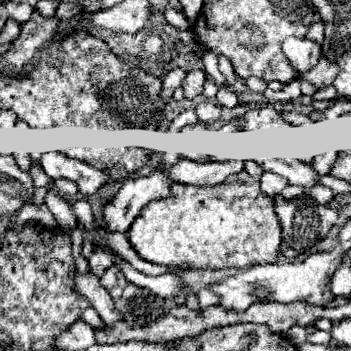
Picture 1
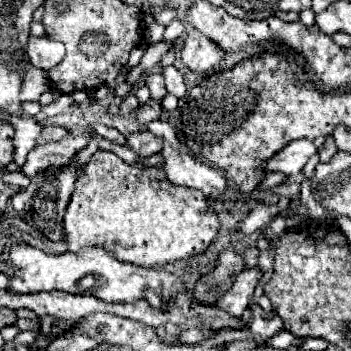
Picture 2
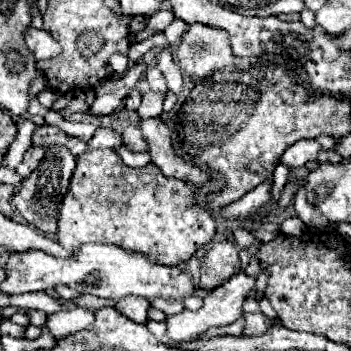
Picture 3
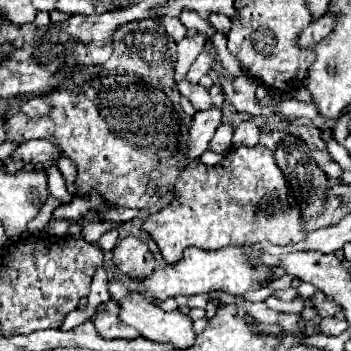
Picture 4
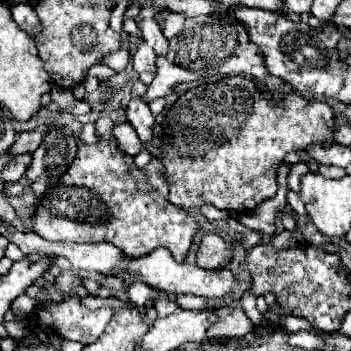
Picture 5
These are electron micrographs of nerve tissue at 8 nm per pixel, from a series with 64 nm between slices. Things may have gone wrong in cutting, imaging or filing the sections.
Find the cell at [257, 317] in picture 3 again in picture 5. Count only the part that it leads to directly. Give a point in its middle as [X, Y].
[234, 324]

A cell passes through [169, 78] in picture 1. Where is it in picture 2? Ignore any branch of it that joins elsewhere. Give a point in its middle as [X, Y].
[174, 78]

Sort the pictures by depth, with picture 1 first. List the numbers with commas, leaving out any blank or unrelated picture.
1, 2, 3, 4, 5

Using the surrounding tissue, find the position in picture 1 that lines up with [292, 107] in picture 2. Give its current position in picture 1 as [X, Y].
[58, 97]

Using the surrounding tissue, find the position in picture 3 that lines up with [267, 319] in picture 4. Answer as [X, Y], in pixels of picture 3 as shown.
[83, 319]

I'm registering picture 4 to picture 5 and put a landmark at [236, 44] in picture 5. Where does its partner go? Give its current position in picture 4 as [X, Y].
[114, 44]

